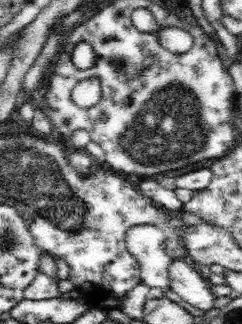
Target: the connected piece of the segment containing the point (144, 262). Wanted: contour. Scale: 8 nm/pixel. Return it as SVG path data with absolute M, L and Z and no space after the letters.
M156 225L132 227L126 235L128 251L140 265L140 279L148 287L170 287L168 267L174 257L166 251L166 231Z

